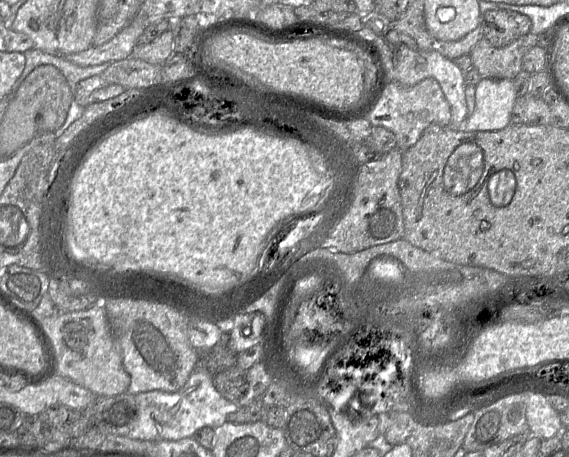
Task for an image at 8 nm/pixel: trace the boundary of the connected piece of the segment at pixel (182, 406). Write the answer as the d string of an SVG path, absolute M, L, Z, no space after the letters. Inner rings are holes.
M199 360L196 369L179 391L142 392L135 395L135 400L138 408L137 415L130 423L127 437L143 441L178 441L190 438L203 427L215 429L223 425L229 414L244 407L226 400L217 392L213 384L213 376L199 366Z

